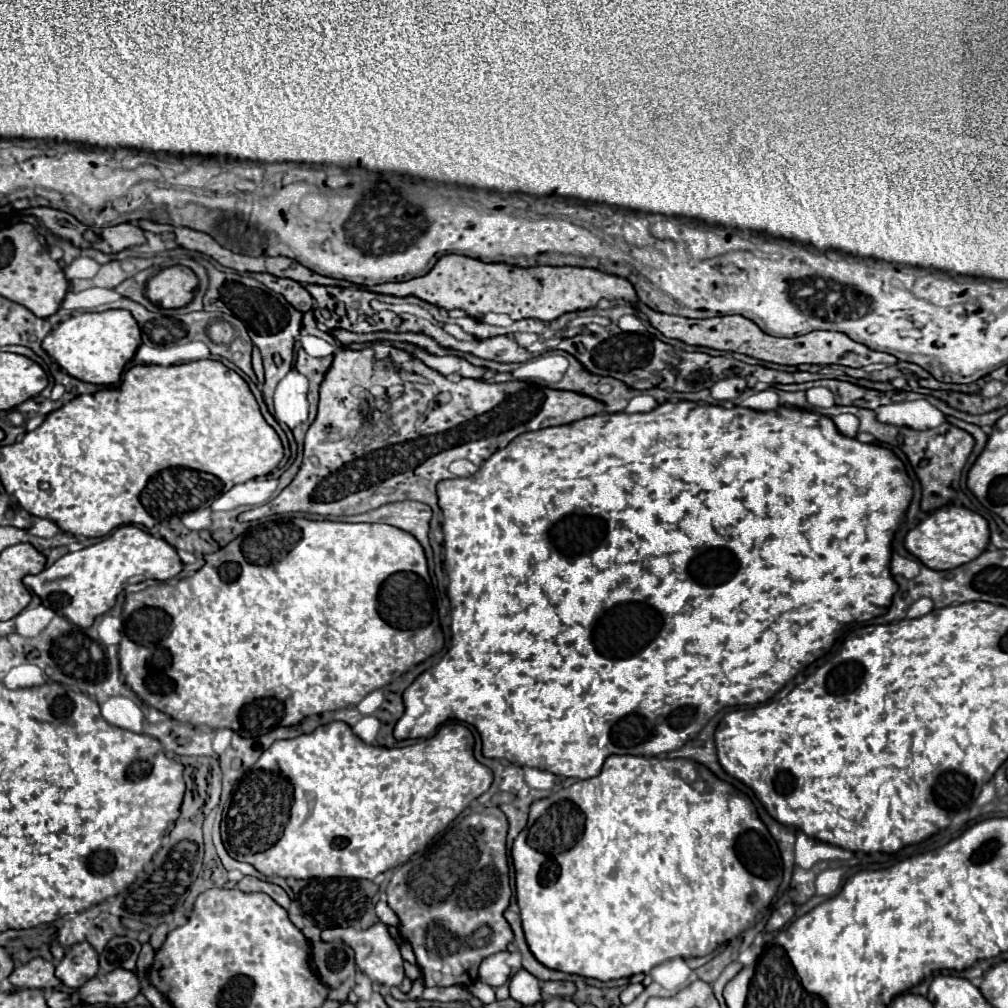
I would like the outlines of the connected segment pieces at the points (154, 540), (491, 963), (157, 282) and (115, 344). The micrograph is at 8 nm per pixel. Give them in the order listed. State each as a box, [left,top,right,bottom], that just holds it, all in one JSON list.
[[24,525,182,627],[478,951,510,987],[146,265,198,309],[42,309,140,385]]

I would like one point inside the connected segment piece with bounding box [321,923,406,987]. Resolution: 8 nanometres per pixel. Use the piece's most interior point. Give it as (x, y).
(378, 955)

